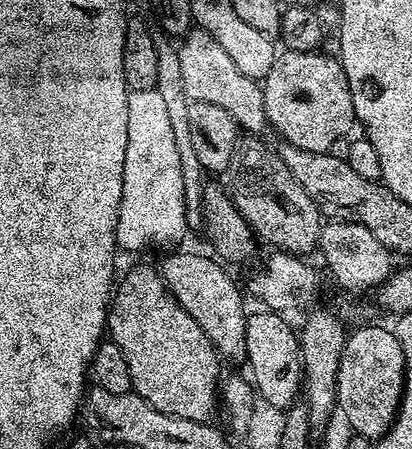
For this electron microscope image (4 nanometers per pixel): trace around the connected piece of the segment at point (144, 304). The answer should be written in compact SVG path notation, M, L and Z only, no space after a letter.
M137 264L125 277L118 279L109 301L107 336L123 350L127 366L131 370L133 391L155 410L171 414L175 418L191 418L191 422L209 422L219 412L219 381L222 379L219 355L199 323L176 301L161 279L160 271L149 264Z

